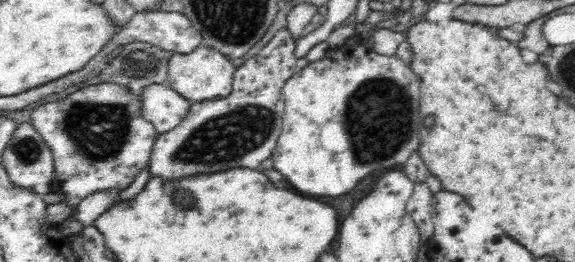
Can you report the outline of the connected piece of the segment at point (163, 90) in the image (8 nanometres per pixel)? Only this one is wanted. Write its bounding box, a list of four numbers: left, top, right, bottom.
[142,84,190,133]

